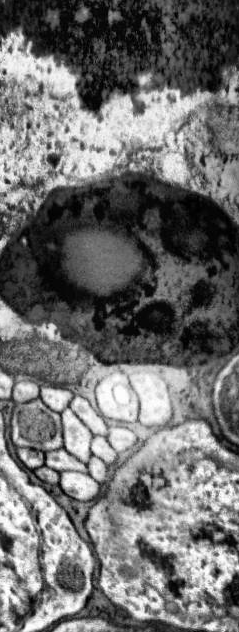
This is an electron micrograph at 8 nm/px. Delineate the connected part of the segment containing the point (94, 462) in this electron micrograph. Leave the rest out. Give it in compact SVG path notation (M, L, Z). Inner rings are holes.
M91 457L89 459L89 463L87 463L87 469L89 469L89 475L97 481L97 483L107 483L107 479L109 479L109 469L107 469L107 465L99 459L99 457Z

